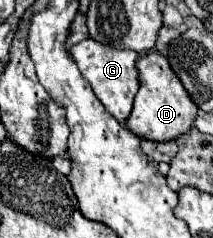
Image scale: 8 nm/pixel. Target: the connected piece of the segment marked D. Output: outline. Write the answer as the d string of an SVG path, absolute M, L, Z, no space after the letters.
M157 50L147 52L137 60L137 76L139 76L139 92L135 94L133 110L127 120L127 128L143 138L149 140L173 140L179 134L187 132L187 128L193 124L197 116L197 106L183 88L179 76L171 70L169 60L161 56Z

